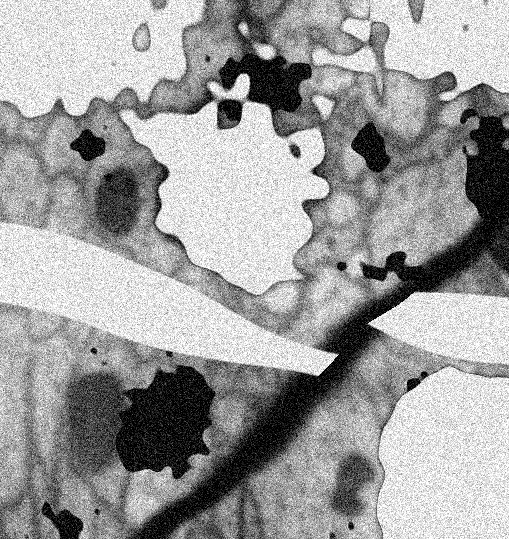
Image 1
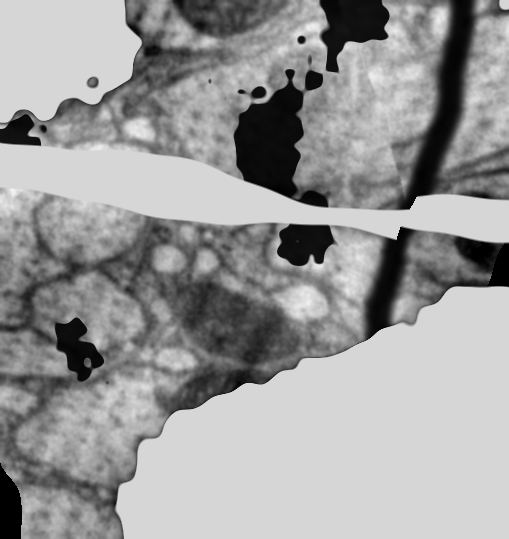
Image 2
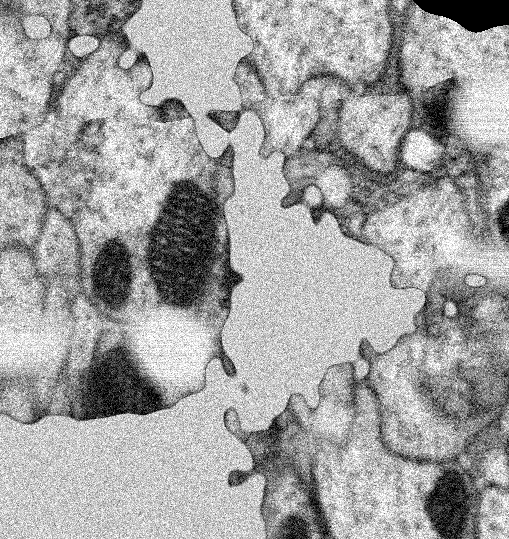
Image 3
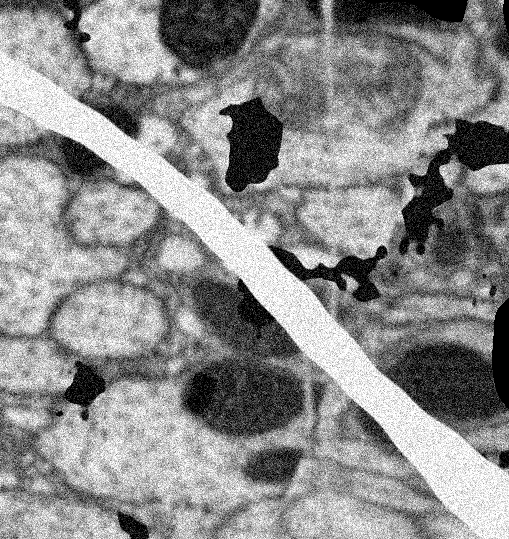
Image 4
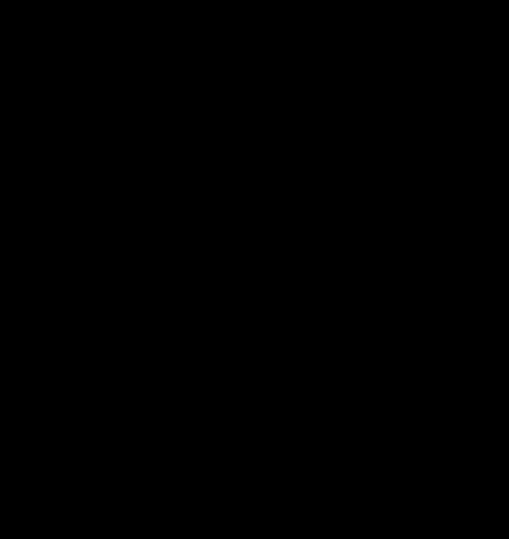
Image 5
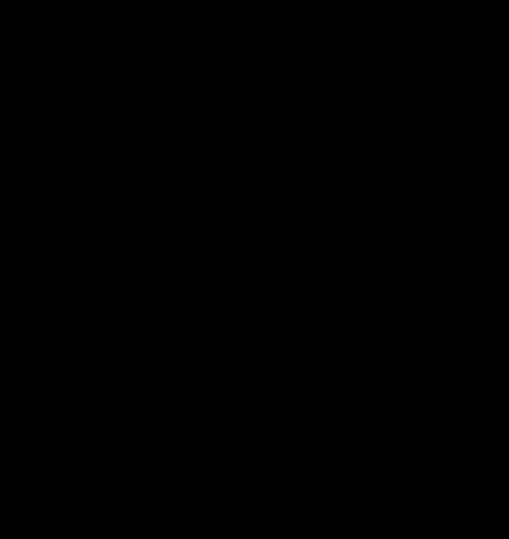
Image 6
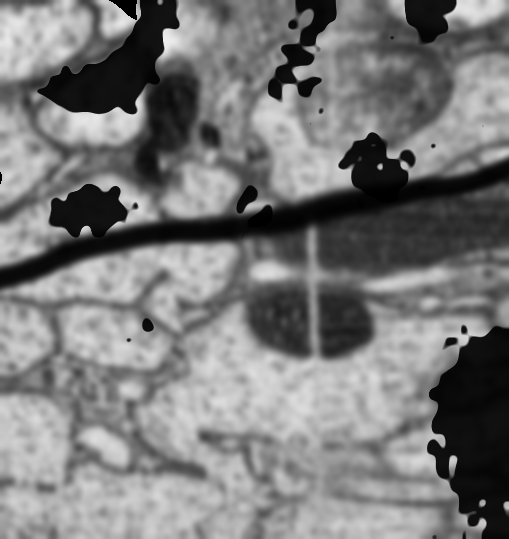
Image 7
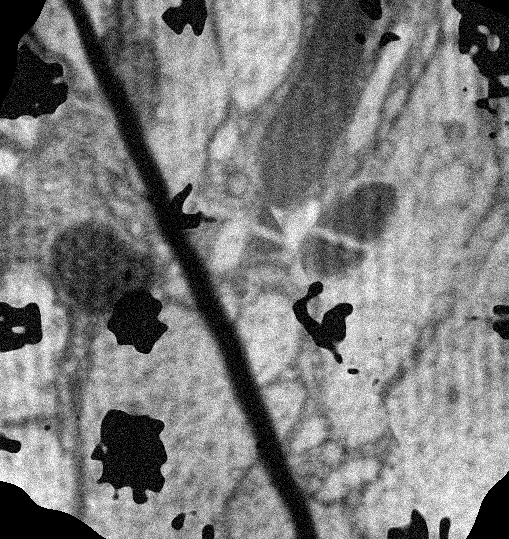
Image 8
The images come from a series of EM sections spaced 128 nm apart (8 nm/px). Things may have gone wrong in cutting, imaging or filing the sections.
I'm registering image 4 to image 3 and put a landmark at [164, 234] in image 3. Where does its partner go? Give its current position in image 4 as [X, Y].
[212, 418]

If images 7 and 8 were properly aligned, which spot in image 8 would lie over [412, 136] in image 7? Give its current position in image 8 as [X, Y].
[169, 95]

